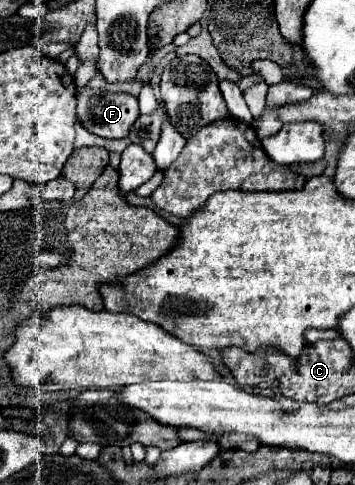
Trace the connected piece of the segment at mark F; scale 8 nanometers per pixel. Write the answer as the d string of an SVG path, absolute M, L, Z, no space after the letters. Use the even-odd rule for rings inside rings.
M77 88L77 118L83 128L101 138L127 138L129 128L139 118L137 98L131 94Z

